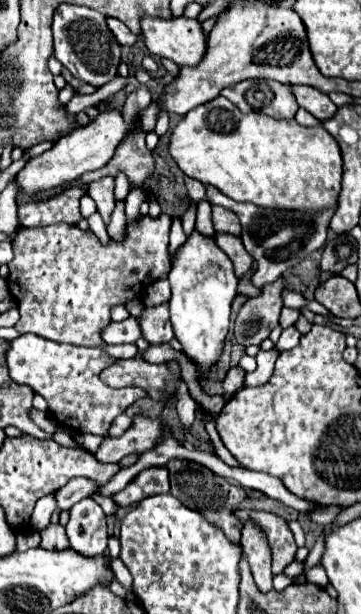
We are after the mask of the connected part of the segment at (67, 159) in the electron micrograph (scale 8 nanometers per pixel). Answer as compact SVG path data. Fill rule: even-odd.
M120 109L102 111L86 127L78 127L78 129L74 129L74 133L68 133L68 135L60 137L58 143L50 151L42 153L40 157L32 157L26 163L26 167L16 175L20 191L24 191L28 195L34 195L38 191L48 191L52 187L70 183L86 171L96 171L100 167L104 167L108 163L108 159L114 155L116 147L128 135L128 131L130 131L130 125L124 121L124 115L122 115Z

